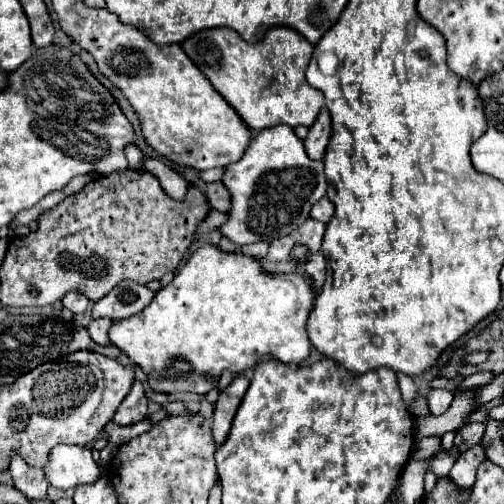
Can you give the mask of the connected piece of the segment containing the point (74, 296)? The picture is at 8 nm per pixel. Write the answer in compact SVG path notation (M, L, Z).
M71 291L63 297L63 307L67 307L71 313L83 313L87 307L89 307L89 299L83 295L83 293L77 293L77 291Z

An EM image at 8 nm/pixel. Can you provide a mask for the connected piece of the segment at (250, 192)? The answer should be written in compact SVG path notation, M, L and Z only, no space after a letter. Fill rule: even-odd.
M287 125L255 133L243 157L227 165L223 183L231 193L233 207L229 211L229 221L221 225L219 231L239 247L255 241L271 243L295 231L309 219L311 207L327 193L323 161L309 159L303 141Z

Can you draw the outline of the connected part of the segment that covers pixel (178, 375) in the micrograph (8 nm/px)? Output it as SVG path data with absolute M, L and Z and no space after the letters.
M203 245L189 257L175 279L155 293L149 307L129 319L115 321L109 329L109 339L149 375L149 383L155 391L193 391L205 395L215 387L221 371L229 369L233 373L243 373L245 369L255 367L265 355L287 365L303 363L311 351L305 321L313 309L315 297L317 293L311 277L267 273L255 257L227 253L215 245Z

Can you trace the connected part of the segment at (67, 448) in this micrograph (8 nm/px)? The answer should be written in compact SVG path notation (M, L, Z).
M57 445L49 453L49 461L43 467L45 479L53 487L77 487L81 483L93 483L99 479L99 465L93 461L91 451L79 445Z

